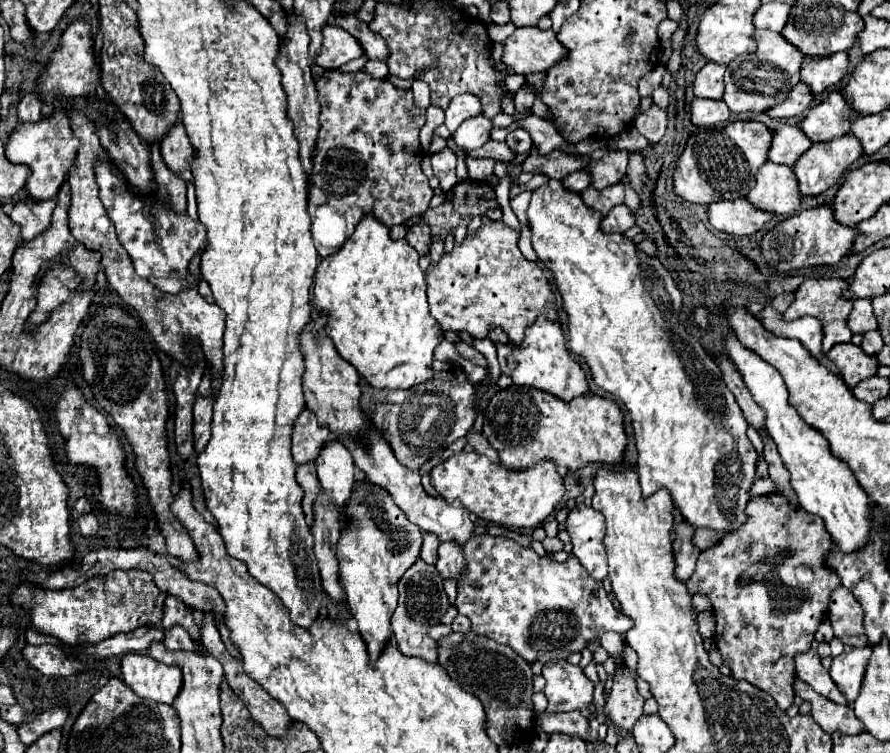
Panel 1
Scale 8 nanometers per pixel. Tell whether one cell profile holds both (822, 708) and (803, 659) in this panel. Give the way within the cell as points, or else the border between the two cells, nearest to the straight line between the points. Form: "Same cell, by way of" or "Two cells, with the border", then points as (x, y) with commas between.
Two cells, with the border (796, 678), (802, 679), (805, 683), (811, 685), (817, 693), (830, 699), (832, 702), (840, 703), (841, 705), (848, 704)

